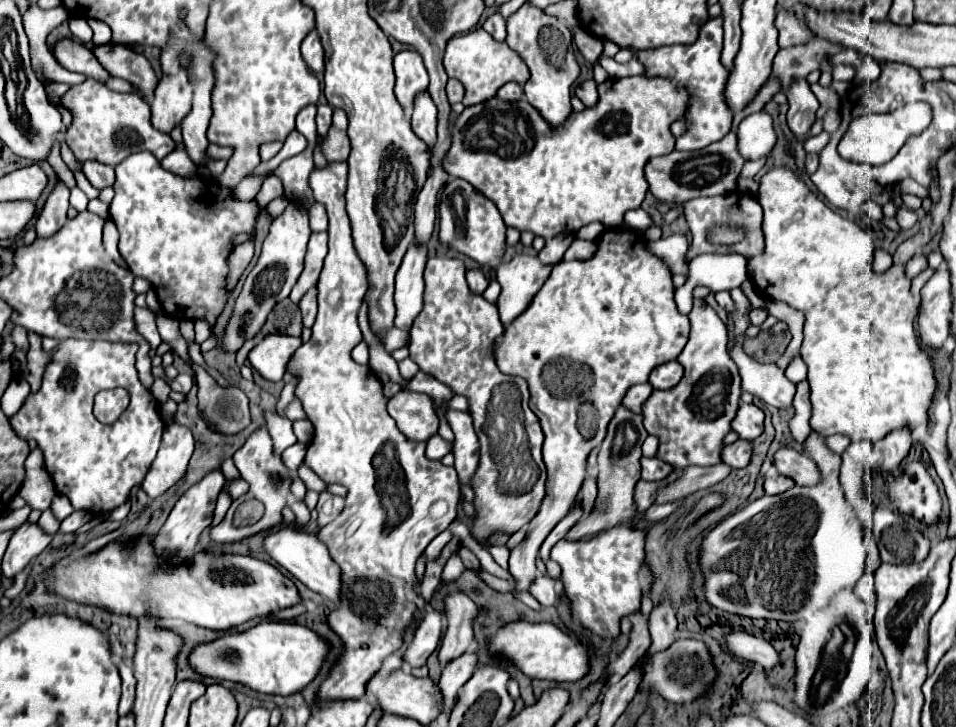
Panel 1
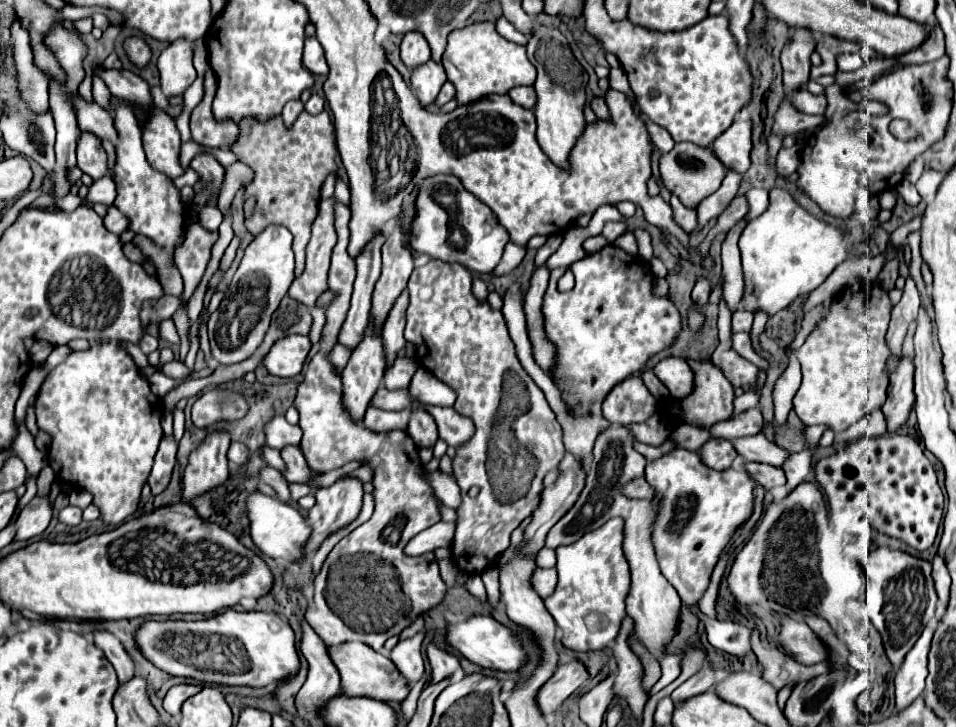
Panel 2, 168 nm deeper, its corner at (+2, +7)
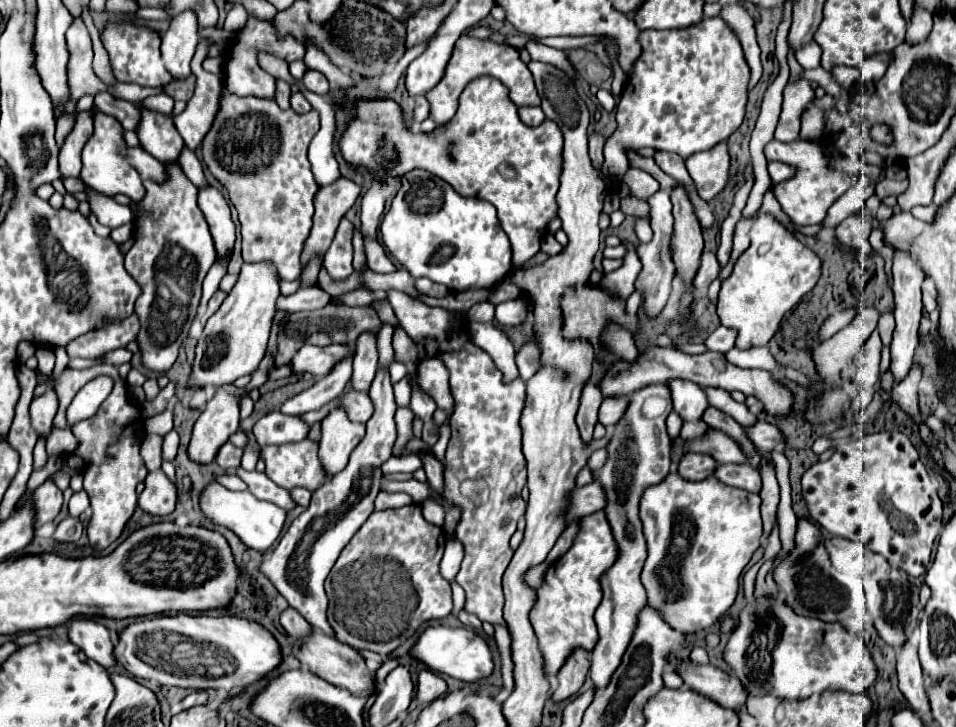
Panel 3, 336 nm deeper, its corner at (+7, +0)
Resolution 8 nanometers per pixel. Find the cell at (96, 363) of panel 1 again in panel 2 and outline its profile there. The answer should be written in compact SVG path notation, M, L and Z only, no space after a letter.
M115 342L93 344L85 352L73 352L65 362L47 374L39 390L35 412L37 426L53 436L49 466L55 470L57 480L89 490L105 524L119 526L125 522L125 518L133 516L139 506L143 482L149 478L153 456L163 438L163 402L159 402L159 398L151 392L147 378L139 372L131 356Z

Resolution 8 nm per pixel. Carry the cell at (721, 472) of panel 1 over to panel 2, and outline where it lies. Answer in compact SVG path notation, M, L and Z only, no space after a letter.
M641 476L641 478L635 478L635 480L631 480L631 484L627 484L627 488L623 488L623 496L627 496L627 498L649 498L649 496L653 496L653 492L651 492L651 486L647 484L647 480Z

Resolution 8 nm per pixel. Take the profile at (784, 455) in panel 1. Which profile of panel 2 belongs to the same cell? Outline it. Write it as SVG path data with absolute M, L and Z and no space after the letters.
M763 434L739 438L733 442L733 446L745 462L765 462L771 466L781 466L789 456L787 450L779 448L777 444L771 444Z

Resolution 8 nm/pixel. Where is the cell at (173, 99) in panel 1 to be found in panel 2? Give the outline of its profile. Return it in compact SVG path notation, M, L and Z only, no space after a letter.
M175 40L175 44L169 44L161 52L157 66L161 72L161 90L167 98L183 94L197 78L193 68L193 46L189 40Z

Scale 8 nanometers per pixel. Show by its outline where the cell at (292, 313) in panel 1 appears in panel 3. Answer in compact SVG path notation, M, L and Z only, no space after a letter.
M328 303L324 309L318 311L300 311L300 313L290 313L282 319L280 329L278 329L278 347L274 355L276 367L282 367L290 361L290 355L298 351L298 347L310 343L310 345L332 345L332 343L354 343L354 339L362 331L380 331L380 317L378 313L372 311L372 307L344 307L344 305L334 305Z

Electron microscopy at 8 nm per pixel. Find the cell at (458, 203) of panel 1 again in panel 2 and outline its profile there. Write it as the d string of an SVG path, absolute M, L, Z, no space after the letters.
M435 174L435 176L423 178L419 182L419 194L415 198L415 218L413 218L411 228L409 228L409 248L413 252L427 254L435 260L461 264L461 266L477 272L477 274L489 274L501 262L501 256L503 256L507 242L509 242L509 234L499 224L493 210L487 204L483 204L477 196L467 192L455 176Z

